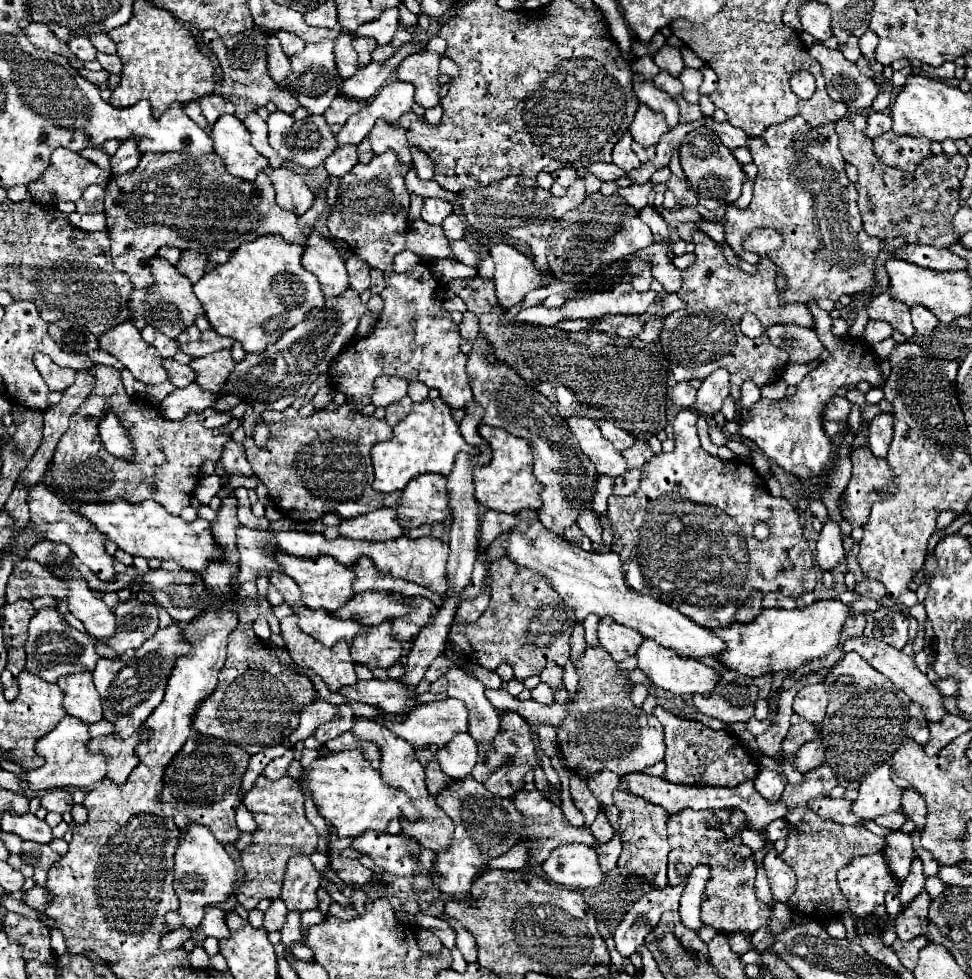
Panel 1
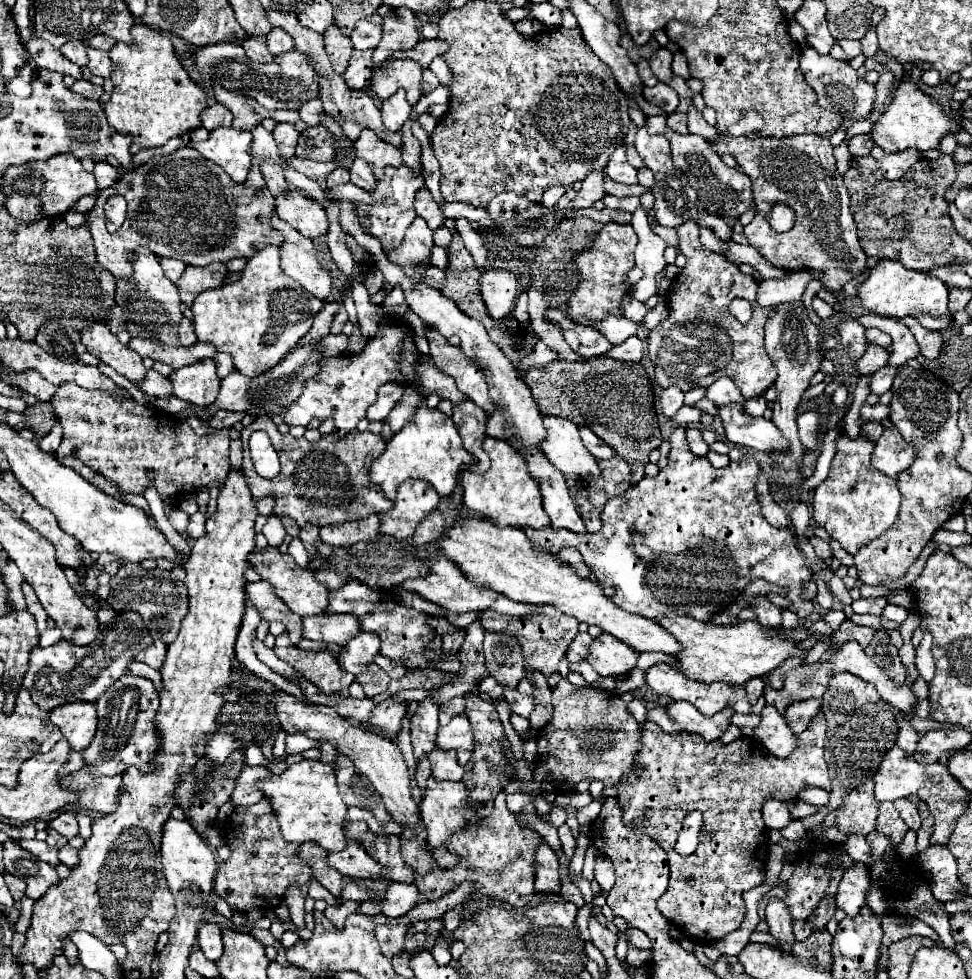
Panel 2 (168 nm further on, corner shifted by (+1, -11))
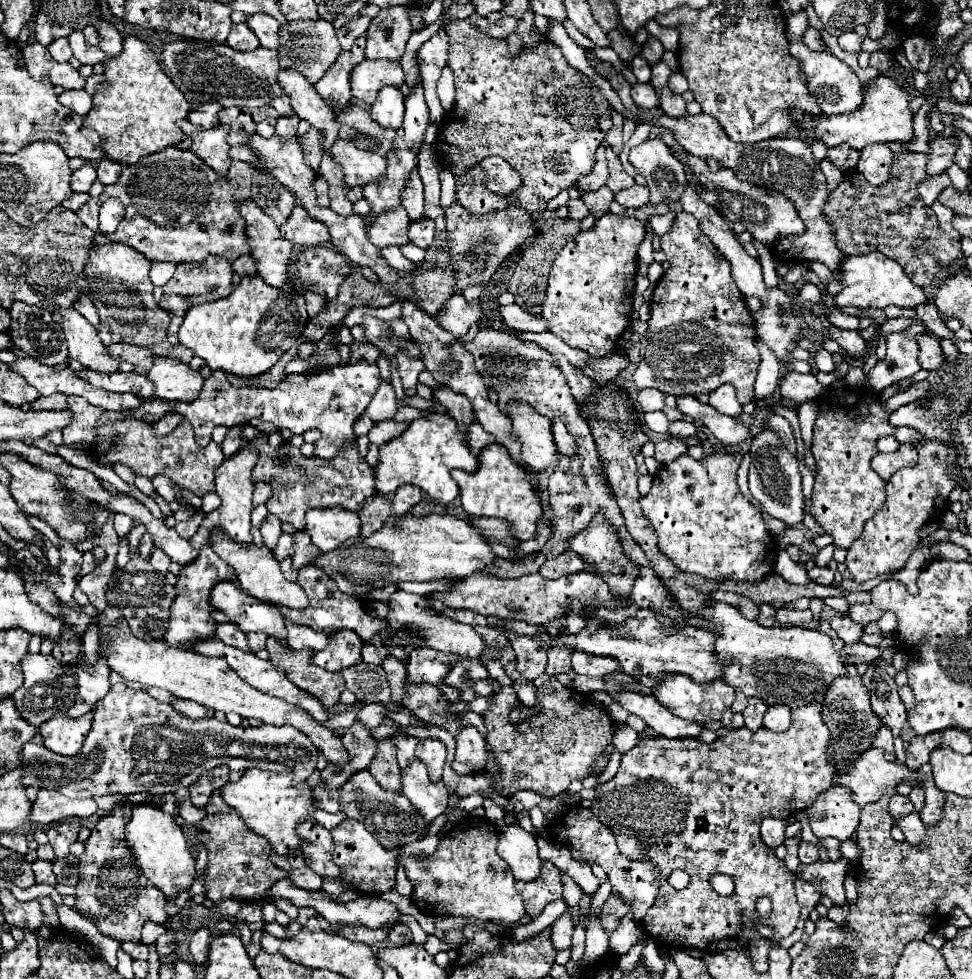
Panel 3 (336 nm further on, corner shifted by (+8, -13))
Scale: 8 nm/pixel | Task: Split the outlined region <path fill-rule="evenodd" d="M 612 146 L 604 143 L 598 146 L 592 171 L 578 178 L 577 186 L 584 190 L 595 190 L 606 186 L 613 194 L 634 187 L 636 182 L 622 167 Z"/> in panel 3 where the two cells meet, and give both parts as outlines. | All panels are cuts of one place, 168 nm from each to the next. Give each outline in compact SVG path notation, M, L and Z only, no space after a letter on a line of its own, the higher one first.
M601 144L596 149L595 163L592 171L589 171L586 175L578 178L577 186L584 190L595 190L599 187L605 186L608 176L609 167L605 156L605 144Z
M605 146L605 156L609 167L609 176L605 186L608 187L613 194L634 187L634 185L636 185L634 178L624 171L624 167L622 167L622 163L620 163L618 157L619 155L614 153L612 146Z

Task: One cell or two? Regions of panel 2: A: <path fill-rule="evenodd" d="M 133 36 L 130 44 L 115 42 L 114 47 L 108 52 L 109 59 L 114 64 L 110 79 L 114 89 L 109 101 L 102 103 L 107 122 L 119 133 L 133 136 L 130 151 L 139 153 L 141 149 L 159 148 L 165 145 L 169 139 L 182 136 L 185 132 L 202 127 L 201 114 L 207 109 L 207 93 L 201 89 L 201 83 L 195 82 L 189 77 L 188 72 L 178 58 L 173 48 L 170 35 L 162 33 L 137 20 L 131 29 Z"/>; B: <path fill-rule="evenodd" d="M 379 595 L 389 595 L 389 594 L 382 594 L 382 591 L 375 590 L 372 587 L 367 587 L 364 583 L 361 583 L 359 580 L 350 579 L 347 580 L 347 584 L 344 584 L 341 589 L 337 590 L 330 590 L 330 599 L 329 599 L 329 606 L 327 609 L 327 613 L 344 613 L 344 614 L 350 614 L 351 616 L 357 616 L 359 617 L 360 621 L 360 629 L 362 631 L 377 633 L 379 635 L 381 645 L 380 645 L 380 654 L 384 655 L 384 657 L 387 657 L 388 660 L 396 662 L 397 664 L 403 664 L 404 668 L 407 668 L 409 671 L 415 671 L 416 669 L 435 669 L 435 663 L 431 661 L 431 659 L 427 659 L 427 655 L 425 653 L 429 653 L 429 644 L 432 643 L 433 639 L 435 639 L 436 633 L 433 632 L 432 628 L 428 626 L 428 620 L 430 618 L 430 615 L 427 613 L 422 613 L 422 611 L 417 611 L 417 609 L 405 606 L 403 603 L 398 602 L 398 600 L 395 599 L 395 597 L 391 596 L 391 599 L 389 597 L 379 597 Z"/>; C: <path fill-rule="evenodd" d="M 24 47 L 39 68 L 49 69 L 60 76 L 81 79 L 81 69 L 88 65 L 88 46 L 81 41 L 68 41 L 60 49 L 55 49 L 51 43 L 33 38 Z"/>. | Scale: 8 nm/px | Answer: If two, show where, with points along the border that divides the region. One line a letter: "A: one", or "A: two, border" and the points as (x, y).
A: one
B: one
C: two, border (60, 49), (69, 60), (81, 67)

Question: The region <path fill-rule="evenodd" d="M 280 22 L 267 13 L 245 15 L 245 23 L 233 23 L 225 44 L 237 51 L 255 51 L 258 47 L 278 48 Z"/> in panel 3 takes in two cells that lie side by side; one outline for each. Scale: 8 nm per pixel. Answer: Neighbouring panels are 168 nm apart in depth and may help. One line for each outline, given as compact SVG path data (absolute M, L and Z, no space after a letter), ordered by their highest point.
M254 13L245 15L245 23L255 33L261 47L275 50L278 48L278 30L280 22L267 13Z
M233 23L225 44L237 51L255 51L261 47L255 33L248 28L246 23Z

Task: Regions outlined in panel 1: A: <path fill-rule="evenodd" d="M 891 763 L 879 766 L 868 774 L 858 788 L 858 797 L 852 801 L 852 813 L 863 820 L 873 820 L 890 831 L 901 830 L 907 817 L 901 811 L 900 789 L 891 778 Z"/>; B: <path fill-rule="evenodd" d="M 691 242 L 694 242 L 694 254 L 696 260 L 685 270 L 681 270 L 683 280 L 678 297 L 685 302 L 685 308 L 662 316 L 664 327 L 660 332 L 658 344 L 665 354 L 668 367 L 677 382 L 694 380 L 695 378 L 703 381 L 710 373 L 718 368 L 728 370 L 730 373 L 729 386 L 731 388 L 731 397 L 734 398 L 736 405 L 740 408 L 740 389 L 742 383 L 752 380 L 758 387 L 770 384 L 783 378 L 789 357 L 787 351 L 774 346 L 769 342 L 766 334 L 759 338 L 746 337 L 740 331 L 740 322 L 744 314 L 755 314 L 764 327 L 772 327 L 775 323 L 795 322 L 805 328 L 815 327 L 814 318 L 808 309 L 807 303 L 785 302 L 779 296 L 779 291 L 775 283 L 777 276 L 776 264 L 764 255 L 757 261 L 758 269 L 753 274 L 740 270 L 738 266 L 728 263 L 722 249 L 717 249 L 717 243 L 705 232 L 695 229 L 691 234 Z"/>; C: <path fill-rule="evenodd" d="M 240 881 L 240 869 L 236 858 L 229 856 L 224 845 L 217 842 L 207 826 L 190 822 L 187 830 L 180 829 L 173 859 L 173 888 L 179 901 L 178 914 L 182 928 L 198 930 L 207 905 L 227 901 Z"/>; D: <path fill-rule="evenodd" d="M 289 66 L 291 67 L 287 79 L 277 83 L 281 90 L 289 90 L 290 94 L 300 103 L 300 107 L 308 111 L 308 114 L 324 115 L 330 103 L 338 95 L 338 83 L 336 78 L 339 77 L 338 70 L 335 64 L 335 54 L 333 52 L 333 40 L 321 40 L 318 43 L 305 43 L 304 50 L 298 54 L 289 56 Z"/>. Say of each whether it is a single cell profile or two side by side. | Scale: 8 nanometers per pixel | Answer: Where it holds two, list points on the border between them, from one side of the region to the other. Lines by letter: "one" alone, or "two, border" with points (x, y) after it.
A: two, border (900, 809), (886, 813), (872, 818)
B: one
C: one
D: one

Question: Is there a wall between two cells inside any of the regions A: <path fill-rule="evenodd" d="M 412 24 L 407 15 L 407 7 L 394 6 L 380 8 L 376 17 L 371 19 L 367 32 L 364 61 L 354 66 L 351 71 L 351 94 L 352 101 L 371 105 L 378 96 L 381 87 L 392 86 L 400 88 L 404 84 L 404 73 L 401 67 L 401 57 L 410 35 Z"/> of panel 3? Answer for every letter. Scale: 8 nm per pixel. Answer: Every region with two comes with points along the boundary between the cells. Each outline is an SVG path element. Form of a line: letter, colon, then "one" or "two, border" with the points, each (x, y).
A: two, border (365, 58), (391, 59), (399, 62)

